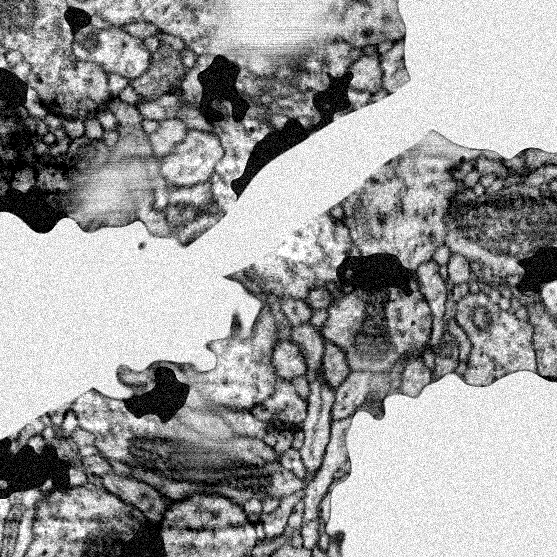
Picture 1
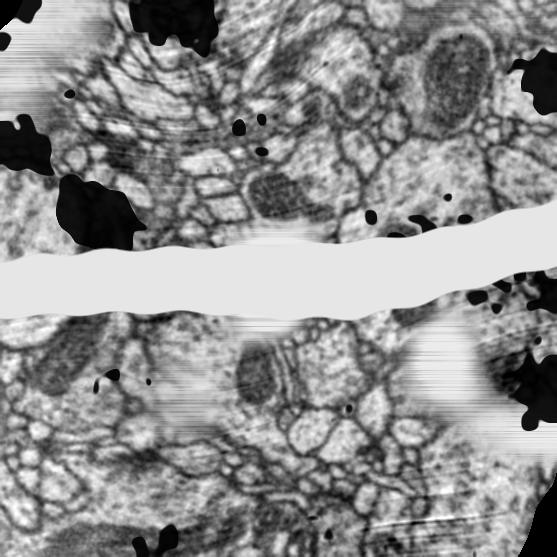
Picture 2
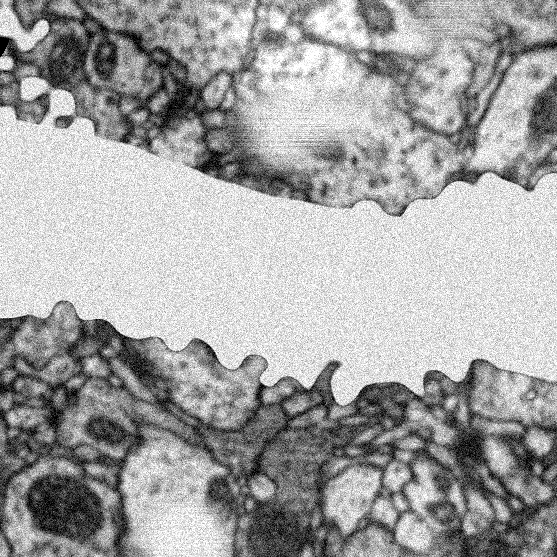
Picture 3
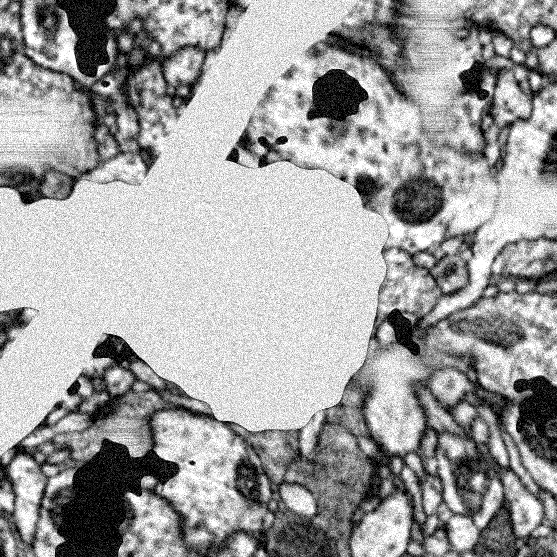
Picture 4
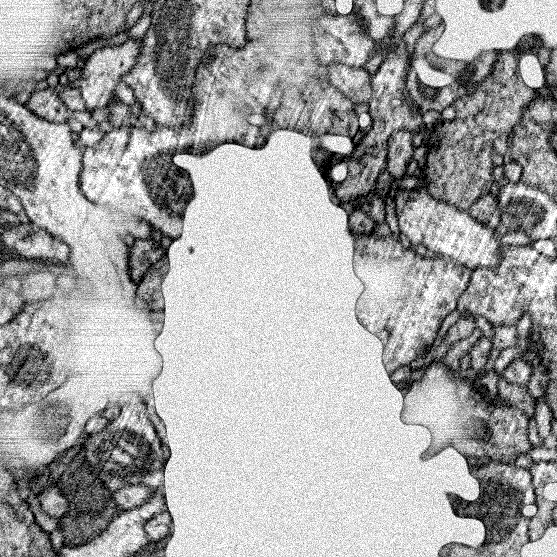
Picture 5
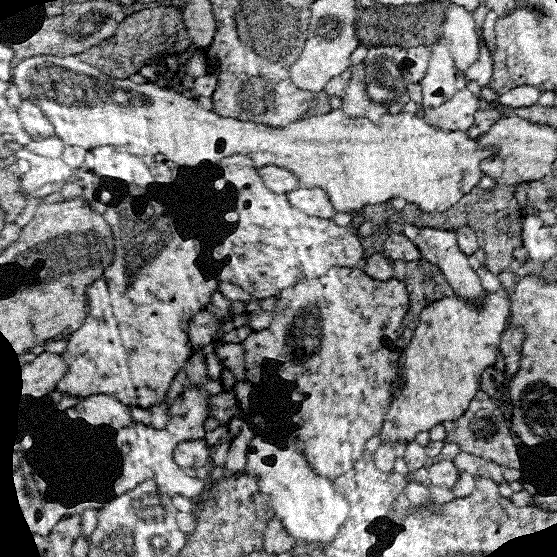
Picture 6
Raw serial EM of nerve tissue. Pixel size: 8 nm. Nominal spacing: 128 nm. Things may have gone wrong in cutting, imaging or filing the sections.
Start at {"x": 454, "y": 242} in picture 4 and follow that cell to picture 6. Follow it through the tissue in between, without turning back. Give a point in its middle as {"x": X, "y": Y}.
{"x": 162, "y": 171}

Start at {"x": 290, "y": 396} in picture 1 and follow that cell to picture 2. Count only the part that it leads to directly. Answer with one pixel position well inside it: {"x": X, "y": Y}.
{"x": 191, "y": 228}

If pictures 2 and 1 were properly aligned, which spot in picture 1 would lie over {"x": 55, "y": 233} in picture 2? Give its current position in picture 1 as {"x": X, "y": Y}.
{"x": 209, "y": 515}

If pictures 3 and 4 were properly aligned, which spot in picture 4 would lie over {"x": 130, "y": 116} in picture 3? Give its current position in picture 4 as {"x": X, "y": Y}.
{"x": 91, "y": 97}

